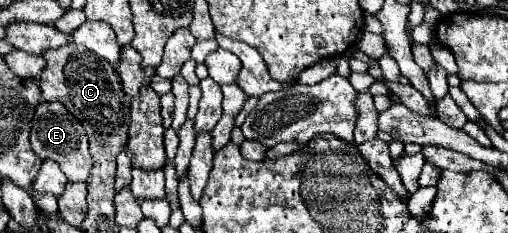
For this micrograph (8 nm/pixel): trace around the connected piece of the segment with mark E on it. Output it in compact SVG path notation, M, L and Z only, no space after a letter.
M42 101L36 107L36 115L32 121L32 131L30 131L30 145L32 151L42 159L52 159L60 165L60 169L66 173L70 181L86 181L92 169L92 155L88 149L88 137L80 121L72 117L72 113L62 105L62 103L48 103Z

